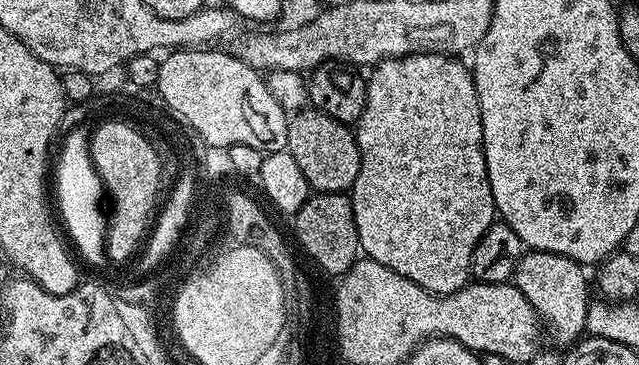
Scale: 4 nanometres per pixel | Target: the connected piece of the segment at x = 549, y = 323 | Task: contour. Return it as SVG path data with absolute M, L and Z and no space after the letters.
M524 251L513 277L514 284L529 298L533 310L539 315L546 331L559 344L571 346L584 335L587 298L587 276L584 265L552 252Z

